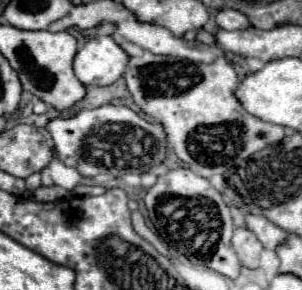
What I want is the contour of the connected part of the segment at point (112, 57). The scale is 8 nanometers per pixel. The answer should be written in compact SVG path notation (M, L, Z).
M101 35L89 39L75 55L75 75L89 87L115 83L129 63L129 55L115 43L113 37Z

